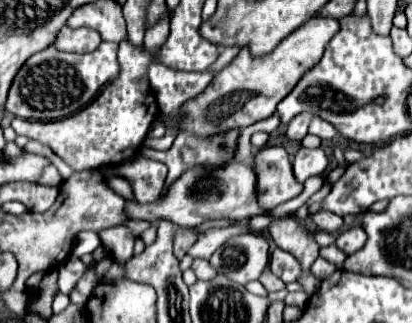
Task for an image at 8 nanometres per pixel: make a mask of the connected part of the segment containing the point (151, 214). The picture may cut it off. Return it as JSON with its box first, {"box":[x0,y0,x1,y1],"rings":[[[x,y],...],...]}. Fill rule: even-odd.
{"box":[127,163,263,227],"rings":[[[229,163],[227,167],[219,167],[217,171],[207,169],[191,169],[181,179],[177,179],[169,191],[155,201],[153,205],[139,205],[127,201],[127,215],[131,219],[145,219],[145,221],[157,221],[157,219],[169,219],[185,227],[201,225],[203,221],[211,219],[233,219],[237,223],[243,223],[255,215],[261,215],[263,209],[257,205],[257,179],[251,165],[245,163]]]}

